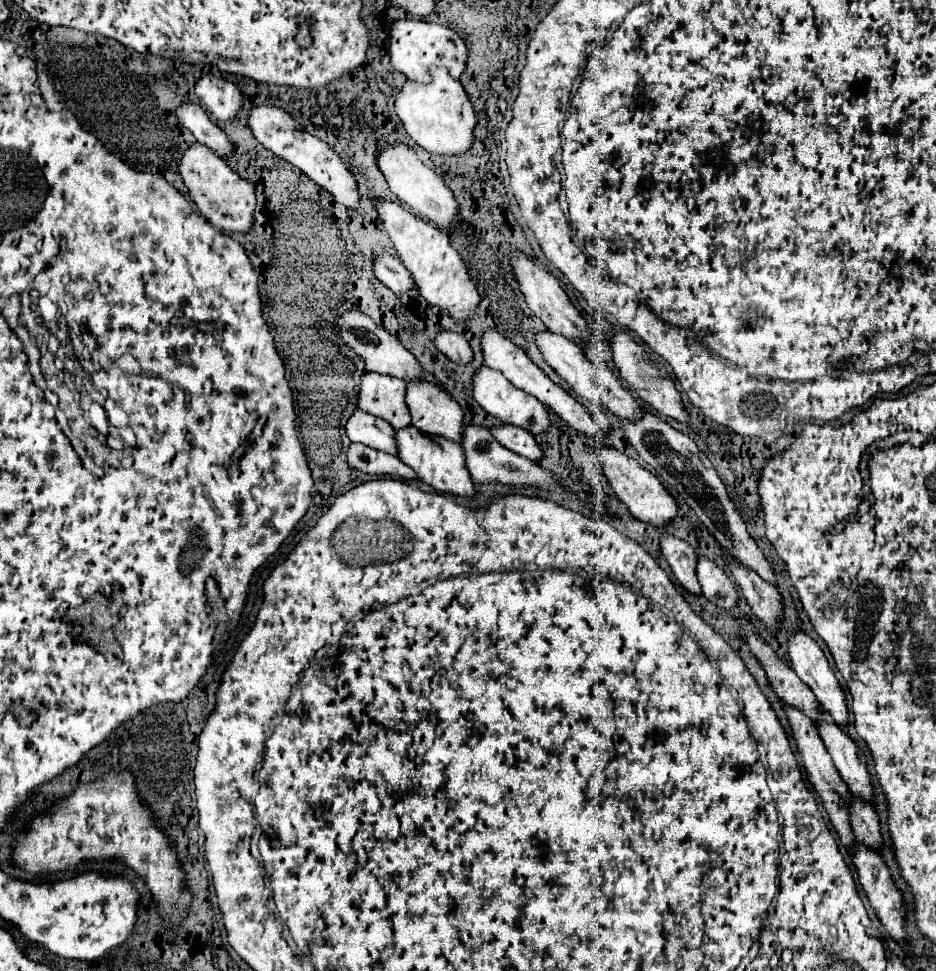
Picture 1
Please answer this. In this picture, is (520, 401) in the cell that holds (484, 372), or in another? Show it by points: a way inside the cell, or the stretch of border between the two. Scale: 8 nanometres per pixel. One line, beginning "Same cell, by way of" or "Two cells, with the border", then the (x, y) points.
Same cell, by way of (499, 404)

